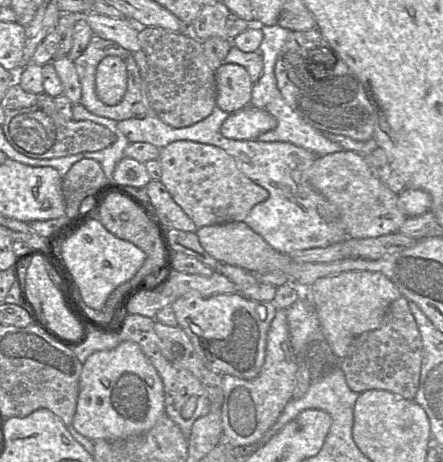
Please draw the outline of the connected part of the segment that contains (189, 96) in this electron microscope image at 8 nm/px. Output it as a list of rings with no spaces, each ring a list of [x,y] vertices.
[[[139,27],[138,39],[148,65],[148,97],[158,117],[173,128],[188,127],[208,117],[216,107],[216,76],[204,55],[202,41],[190,32],[179,33],[160,27]]]

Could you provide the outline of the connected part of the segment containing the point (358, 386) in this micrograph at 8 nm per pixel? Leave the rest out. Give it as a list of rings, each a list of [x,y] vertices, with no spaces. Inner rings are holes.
[[[403,296],[392,302],[380,327],[355,338],[346,356],[339,360],[348,387],[357,394],[385,390],[414,401],[420,381],[422,341],[408,302]]]

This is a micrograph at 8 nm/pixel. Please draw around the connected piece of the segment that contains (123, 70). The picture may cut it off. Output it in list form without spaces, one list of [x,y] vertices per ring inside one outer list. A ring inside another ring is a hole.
[[[106,56],[96,69],[95,88],[98,98],[107,106],[119,104],[127,90],[127,68],[124,59]]]

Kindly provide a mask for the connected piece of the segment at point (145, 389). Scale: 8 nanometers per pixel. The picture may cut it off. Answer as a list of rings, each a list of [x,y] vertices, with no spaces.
[[[133,341],[91,354],[82,366],[72,426],[84,437],[116,440],[141,435],[165,415],[164,387],[156,369]]]

